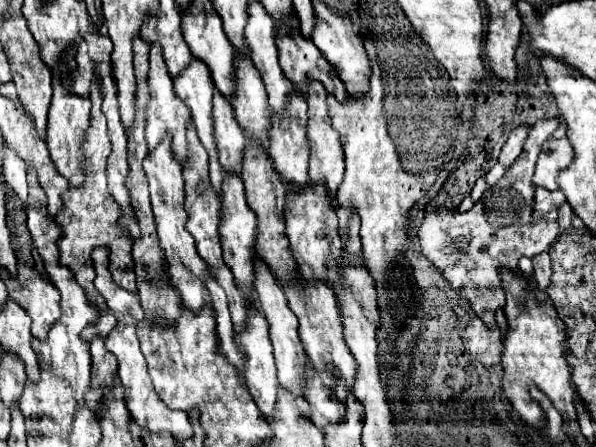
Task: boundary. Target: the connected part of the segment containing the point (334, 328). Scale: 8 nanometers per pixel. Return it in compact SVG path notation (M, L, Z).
M297 281L295 285L289 285L285 289L285 295L289 299L289 307L299 319L299 337L303 341L305 353L311 361L311 365L317 371L329 371L333 373L337 385L335 385L335 397L345 399L345 395L351 395L355 377L357 377L357 361L353 353L349 351L347 343L343 341L343 325L341 325L341 315L337 309L337 299L333 291L323 285L323 283L307 283L307 281Z

